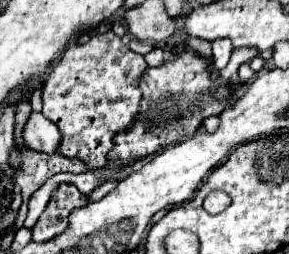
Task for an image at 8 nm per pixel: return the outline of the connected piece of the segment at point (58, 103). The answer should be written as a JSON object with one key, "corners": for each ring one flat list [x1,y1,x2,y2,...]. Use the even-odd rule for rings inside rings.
{"corners":[[114,31,94,35,86,43,70,45,60,57,60,63,52,67,42,87,42,115,56,121,62,133,58,153,64,157,78,157,86,163,90,161,92,169,106,167,108,153,114,147,114,135,126,131,140,113,142,91,138,83,146,69,144,57,126,47]]}

